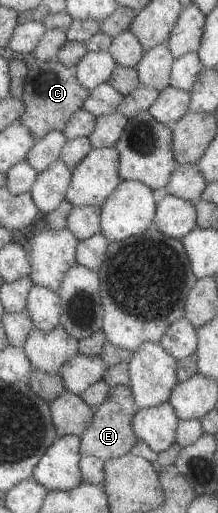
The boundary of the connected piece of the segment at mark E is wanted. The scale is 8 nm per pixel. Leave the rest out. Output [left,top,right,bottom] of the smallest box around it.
[78,386,138,461]

